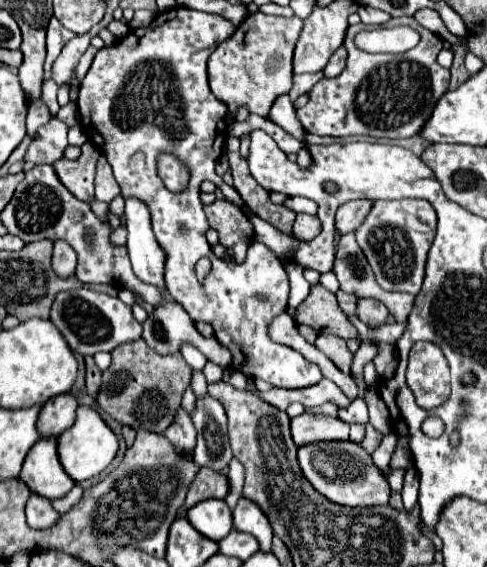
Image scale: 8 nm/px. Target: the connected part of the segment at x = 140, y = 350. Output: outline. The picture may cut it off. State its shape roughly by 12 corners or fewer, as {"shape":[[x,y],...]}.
{"shape":[[143,339],[119,345],[99,407],[163,433],[191,367]]}

